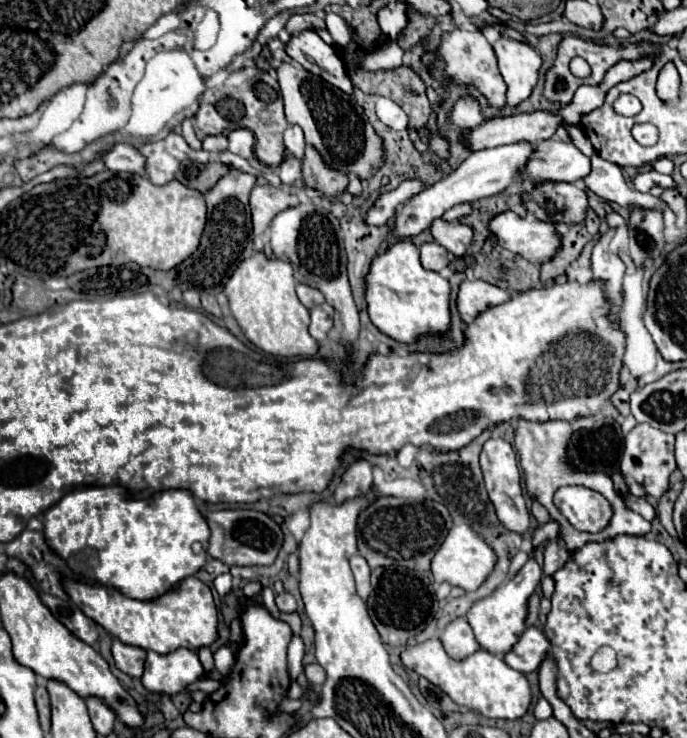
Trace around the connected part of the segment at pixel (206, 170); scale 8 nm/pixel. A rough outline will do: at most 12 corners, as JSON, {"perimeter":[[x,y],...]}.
{"perimeter":[[189,160],[175,178],[205,194],[229,168],[221,162],[193,166]]}

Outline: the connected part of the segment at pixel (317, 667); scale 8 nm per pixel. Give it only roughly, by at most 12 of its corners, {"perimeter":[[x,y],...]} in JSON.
{"perimeter":[[307,664],[305,678],[310,685],[322,686],[325,672],[321,664]]}

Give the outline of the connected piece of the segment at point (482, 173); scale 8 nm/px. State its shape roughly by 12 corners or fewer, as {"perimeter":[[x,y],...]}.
{"perimeter":[[527,142],[473,152],[397,214],[401,238],[455,204],[503,192],[519,178]]}

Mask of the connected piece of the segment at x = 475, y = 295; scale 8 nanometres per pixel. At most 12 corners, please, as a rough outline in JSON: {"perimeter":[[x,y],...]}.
{"perimeter":[[463,280],[457,310],[471,322],[511,294],[483,280]]}

